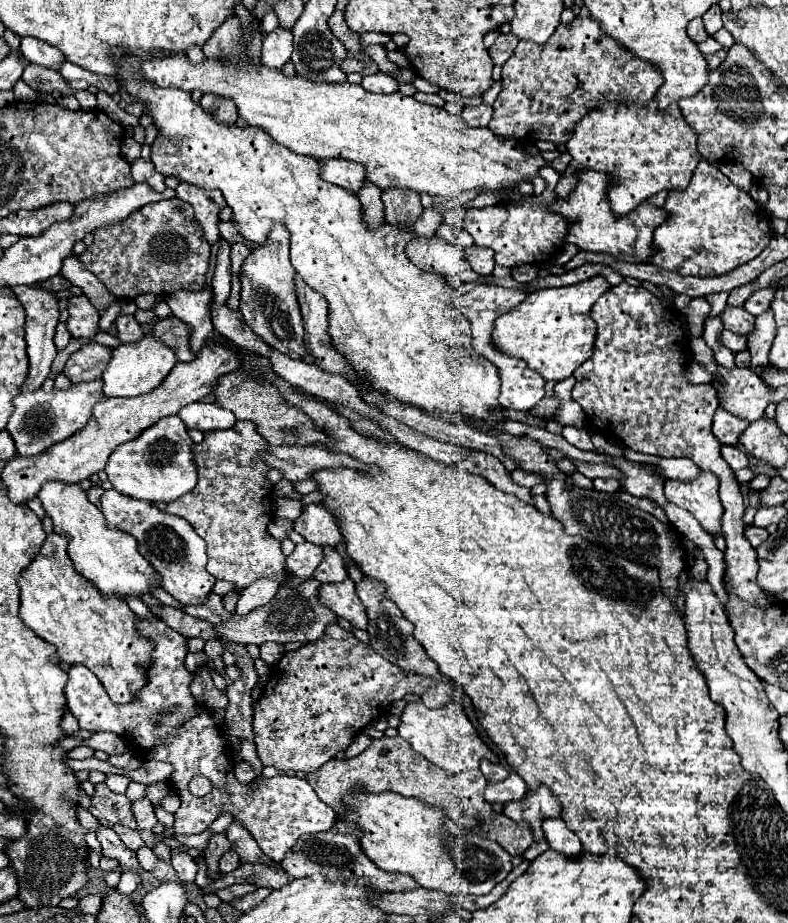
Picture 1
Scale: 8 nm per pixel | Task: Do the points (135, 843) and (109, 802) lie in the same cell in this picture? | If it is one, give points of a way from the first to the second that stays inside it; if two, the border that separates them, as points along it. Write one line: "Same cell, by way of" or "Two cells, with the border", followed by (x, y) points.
Two cells, with the border (112, 828), (116, 825), (121, 825), (133, 830), (137, 830)

